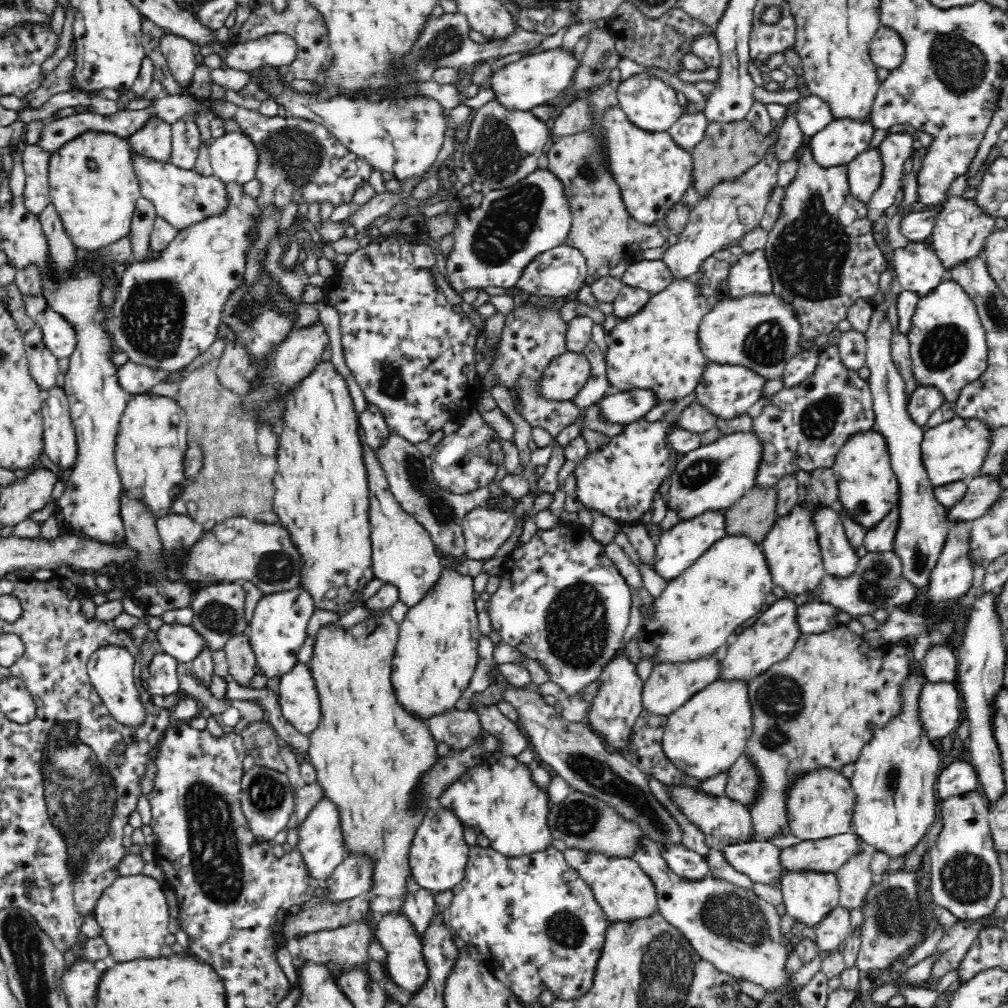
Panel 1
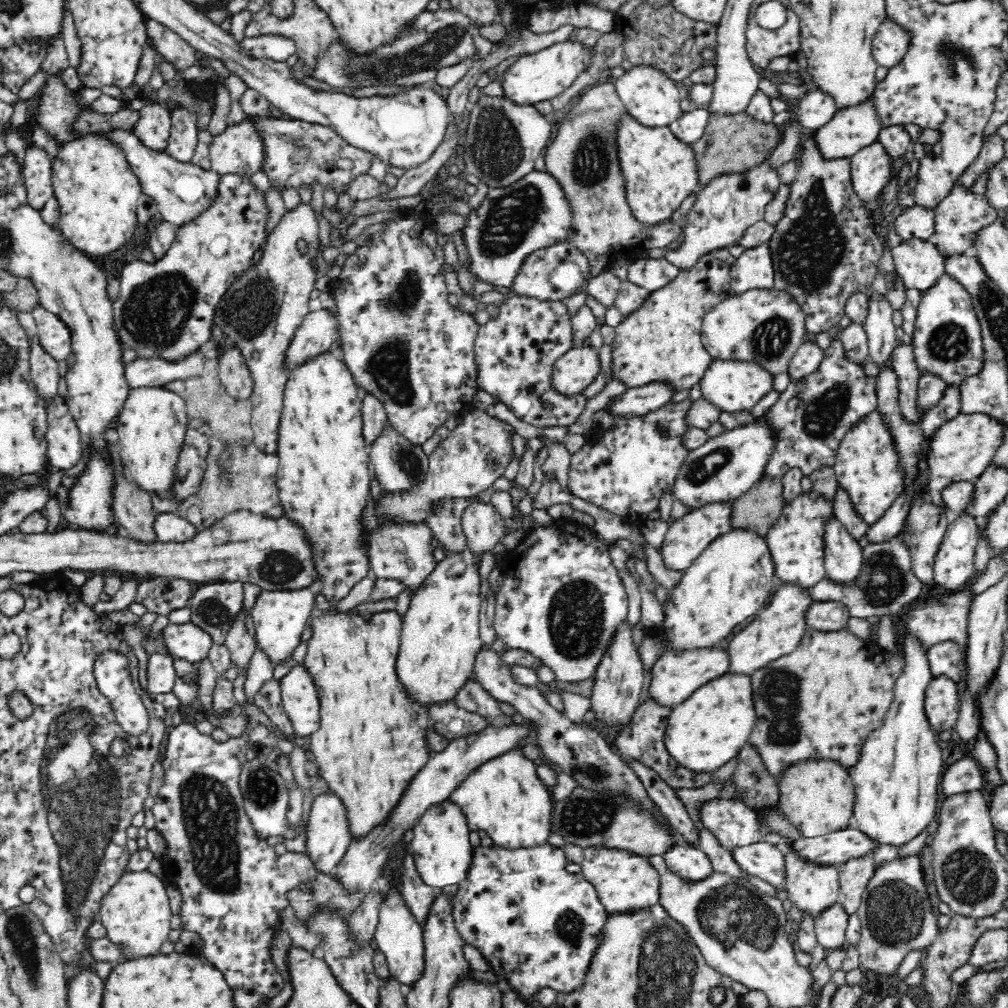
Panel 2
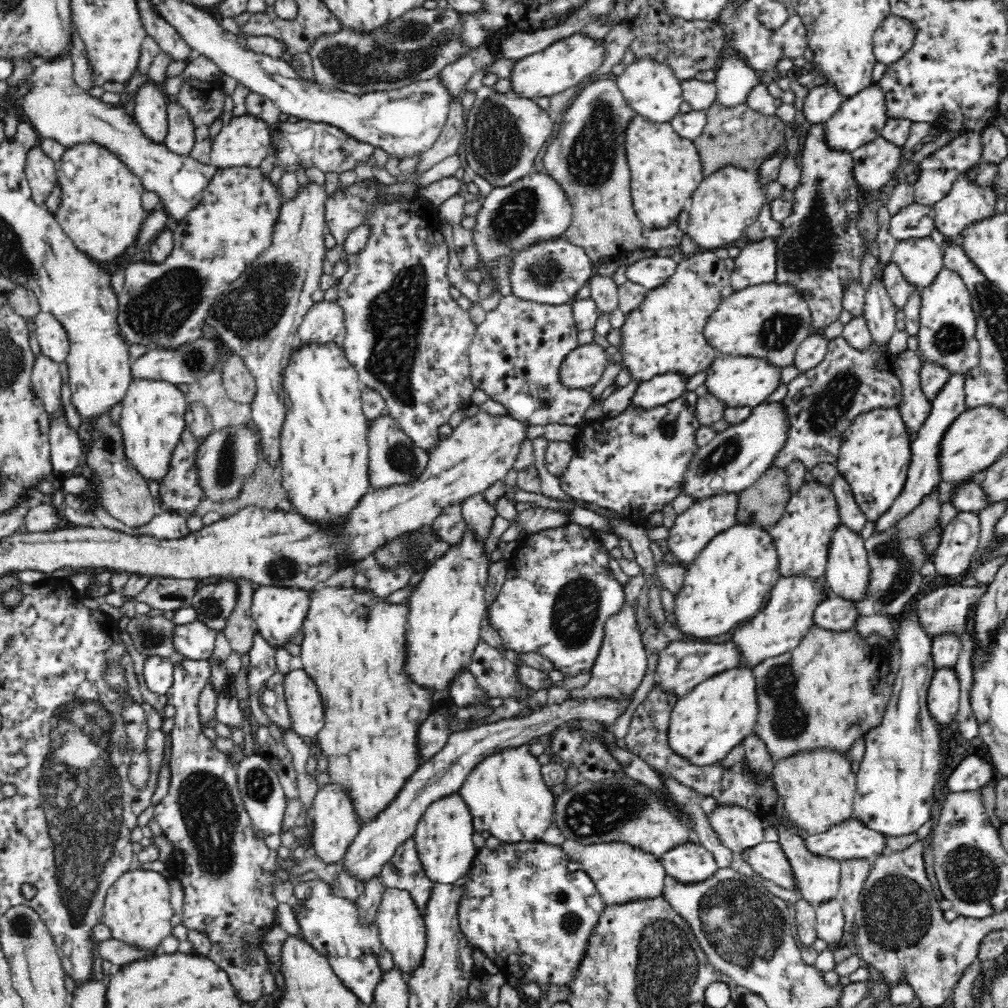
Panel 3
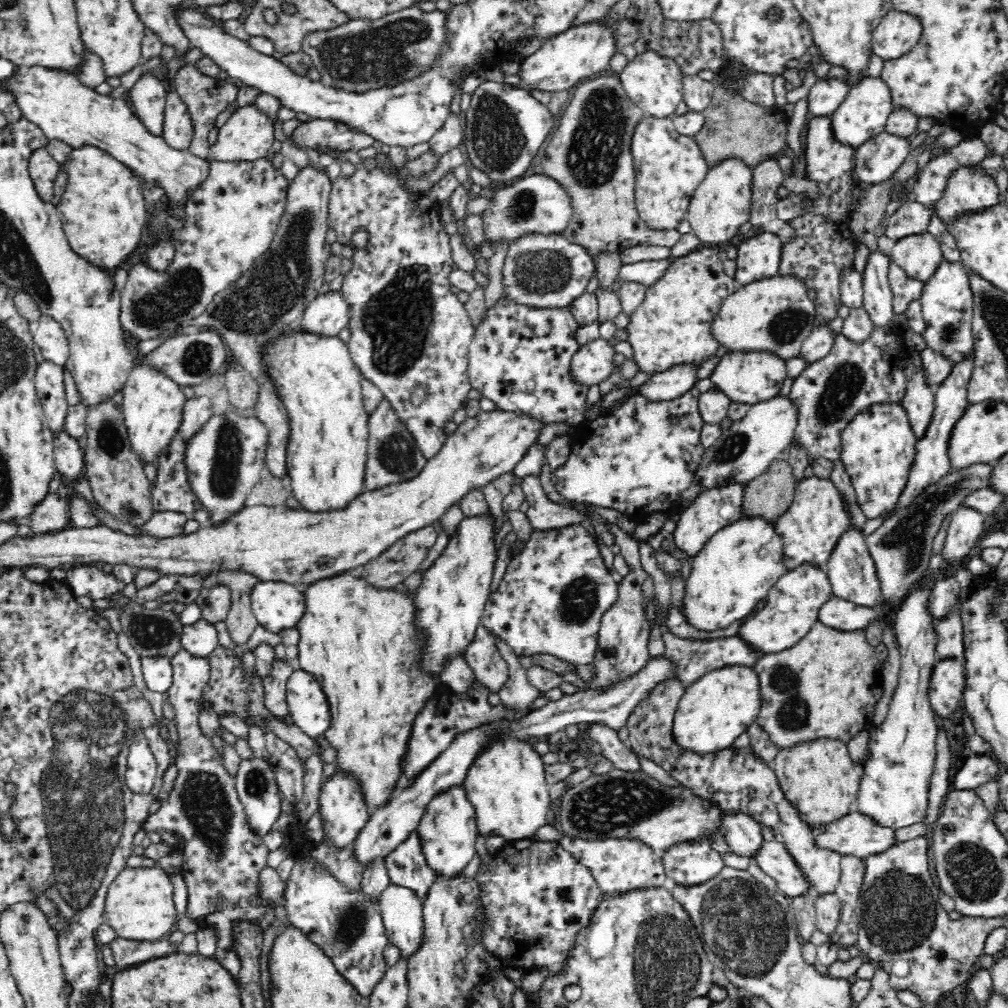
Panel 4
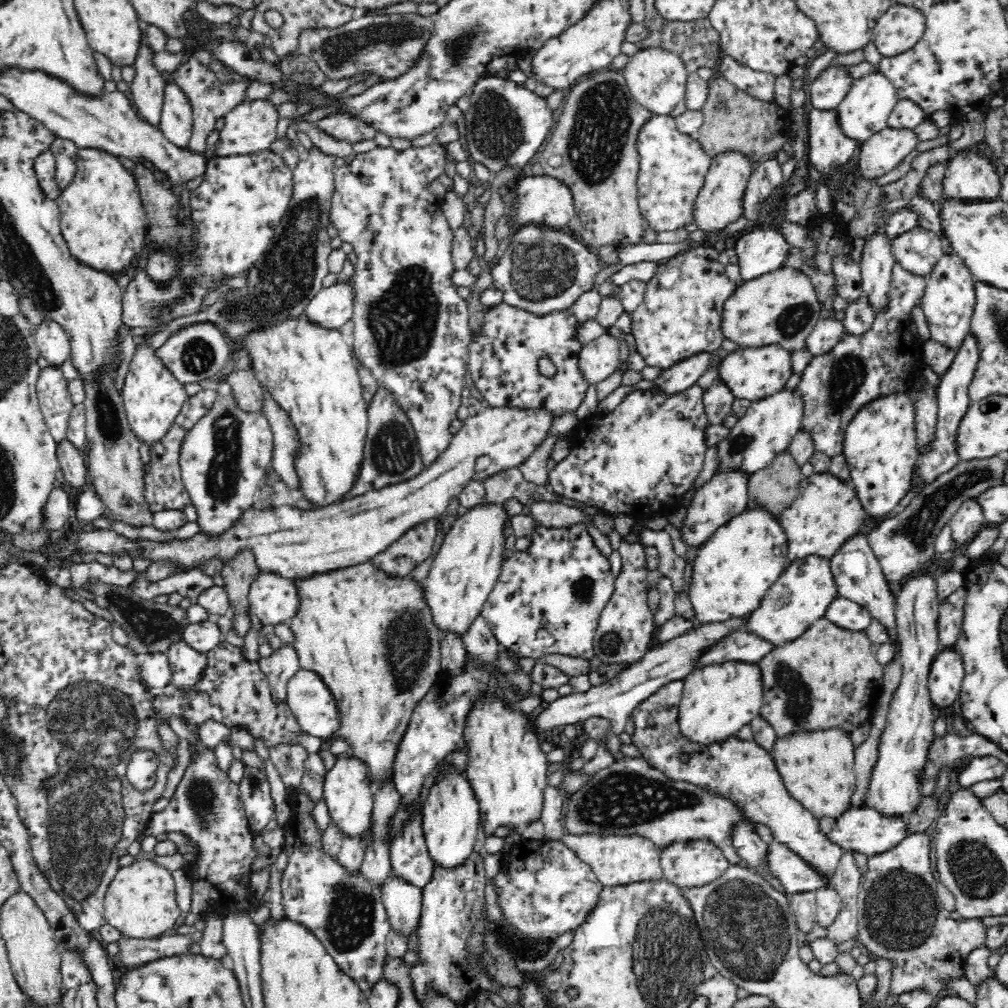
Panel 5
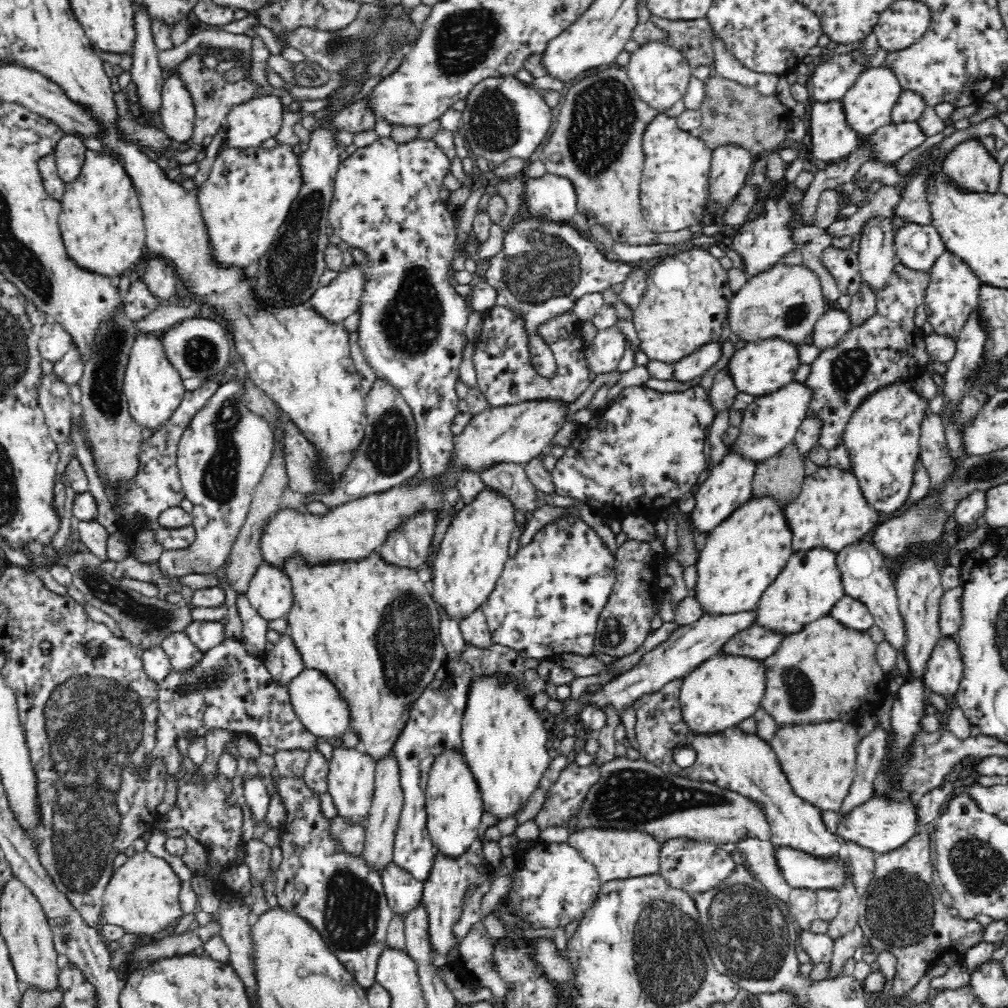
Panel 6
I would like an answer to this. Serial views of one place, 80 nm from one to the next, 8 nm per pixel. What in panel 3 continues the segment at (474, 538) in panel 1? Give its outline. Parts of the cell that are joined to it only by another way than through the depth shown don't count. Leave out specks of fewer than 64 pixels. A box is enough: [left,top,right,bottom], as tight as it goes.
[461,492,498,540]

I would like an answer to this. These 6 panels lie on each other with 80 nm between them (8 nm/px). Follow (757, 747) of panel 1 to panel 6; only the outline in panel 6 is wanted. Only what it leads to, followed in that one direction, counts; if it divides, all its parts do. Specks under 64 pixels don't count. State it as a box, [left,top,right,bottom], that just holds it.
[761,616,891,726]

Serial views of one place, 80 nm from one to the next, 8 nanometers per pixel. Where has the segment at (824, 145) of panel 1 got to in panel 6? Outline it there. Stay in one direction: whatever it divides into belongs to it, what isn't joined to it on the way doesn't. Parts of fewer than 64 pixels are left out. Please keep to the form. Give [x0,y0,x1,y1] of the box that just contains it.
[842,64,902,137]

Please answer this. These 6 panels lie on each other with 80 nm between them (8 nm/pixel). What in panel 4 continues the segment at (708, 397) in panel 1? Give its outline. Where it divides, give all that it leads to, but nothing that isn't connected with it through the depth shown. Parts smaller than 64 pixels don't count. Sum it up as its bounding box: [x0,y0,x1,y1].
[710,350,786,404]

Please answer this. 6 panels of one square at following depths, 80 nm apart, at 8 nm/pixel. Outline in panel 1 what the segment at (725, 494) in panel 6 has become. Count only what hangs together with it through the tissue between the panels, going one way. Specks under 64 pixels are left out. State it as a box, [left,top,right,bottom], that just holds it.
[656,510,728,579]

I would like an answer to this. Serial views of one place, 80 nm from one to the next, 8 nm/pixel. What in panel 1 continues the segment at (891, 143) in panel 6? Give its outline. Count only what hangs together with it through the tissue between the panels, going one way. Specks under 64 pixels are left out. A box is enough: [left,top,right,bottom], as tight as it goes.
[848,147,884,202]

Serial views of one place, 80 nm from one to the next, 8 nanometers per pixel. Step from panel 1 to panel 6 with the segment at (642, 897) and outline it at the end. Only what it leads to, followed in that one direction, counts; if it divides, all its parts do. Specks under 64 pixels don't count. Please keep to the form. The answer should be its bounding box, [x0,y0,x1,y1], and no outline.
[567,826,661,882]

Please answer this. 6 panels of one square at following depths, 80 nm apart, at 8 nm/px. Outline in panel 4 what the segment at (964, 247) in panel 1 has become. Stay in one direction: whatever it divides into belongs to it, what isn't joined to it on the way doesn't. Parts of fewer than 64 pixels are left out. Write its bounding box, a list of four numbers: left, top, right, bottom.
[934,163,1000,226]

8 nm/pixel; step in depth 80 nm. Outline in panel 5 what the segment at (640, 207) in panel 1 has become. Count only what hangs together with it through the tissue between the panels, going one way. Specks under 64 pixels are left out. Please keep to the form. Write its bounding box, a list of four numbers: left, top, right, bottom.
[637,114,712,232]

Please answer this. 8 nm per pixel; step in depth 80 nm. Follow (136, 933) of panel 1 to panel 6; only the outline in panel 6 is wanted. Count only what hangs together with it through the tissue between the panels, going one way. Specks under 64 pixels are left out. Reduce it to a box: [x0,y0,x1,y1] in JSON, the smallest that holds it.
[101,849,184,936]

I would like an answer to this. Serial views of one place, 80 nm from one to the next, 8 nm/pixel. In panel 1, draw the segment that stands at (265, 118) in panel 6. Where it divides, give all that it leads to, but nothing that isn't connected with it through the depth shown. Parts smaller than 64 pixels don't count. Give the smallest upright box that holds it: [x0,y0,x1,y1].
[209,130,258,183]

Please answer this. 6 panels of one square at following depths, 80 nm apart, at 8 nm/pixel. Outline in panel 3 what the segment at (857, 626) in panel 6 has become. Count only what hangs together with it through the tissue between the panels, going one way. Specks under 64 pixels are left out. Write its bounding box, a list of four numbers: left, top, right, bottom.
[814,595,861,631]

